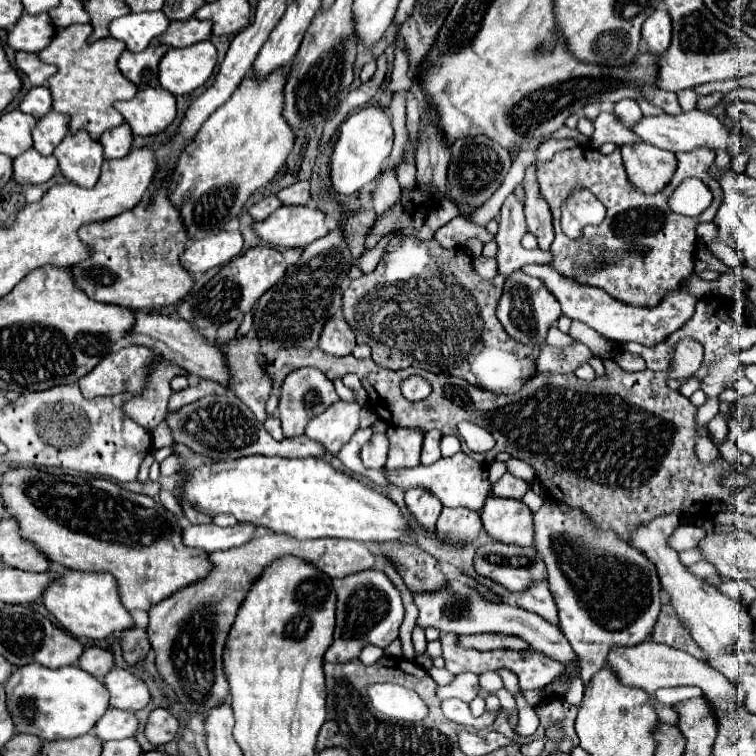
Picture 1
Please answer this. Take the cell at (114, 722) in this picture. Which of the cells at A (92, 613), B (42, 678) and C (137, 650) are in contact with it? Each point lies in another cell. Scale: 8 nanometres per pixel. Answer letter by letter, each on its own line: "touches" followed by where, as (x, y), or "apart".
A: apart
B: touches (99, 719)
C: apart

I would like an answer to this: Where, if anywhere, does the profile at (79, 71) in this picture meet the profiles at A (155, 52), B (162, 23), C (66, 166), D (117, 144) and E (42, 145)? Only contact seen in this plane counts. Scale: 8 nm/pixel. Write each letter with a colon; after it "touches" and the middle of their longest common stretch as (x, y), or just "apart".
A: touches (123, 73)
B: touches (120, 40)
C: touches (87, 132)
D: touches (111, 128)
E: touches (64, 113)

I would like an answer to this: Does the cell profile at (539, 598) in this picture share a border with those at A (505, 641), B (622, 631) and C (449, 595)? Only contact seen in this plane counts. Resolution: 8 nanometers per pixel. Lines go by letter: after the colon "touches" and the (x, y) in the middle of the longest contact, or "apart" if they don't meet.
A: apart
B: touches (553, 600)
C: touches (537, 614)

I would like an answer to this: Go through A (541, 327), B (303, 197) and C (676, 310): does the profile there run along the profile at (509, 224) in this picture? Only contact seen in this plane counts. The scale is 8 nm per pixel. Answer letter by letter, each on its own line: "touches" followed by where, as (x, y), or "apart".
A: touches (512, 272)
B: apart
C: touches (535, 262)

